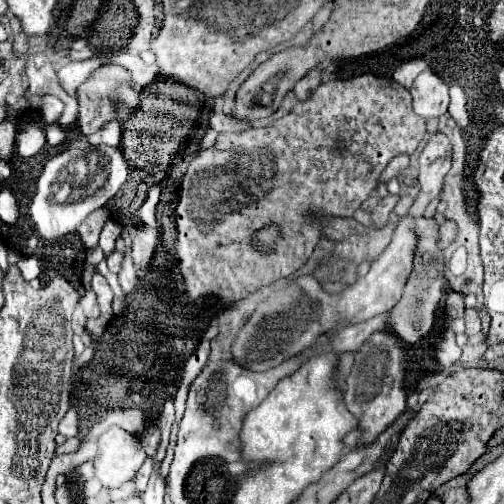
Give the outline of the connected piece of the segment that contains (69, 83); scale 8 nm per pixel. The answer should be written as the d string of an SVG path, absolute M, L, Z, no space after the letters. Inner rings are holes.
M91 57L91 59L85 59L85 61L73 61L69 65L65 65L63 69L59 69L59 83L61 87L69 93L69 95L75 95L79 85L89 77L93 75L93 71L97 71L105 61L101 57Z

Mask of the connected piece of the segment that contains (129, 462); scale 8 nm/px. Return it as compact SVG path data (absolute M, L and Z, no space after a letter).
M109 429L99 437L95 475L101 479L101 483L109 483L109 461L111 461L111 483L131 483L143 459L145 455L141 449L141 441L135 433L123 431L119 435L113 435L113 429Z

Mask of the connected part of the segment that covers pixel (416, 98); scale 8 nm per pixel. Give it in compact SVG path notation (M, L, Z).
M425 69L409 89L413 95L413 109L417 115L431 119L447 113L449 91L443 79L439 79L431 69Z

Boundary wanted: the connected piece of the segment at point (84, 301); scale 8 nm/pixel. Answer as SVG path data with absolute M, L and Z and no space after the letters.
M91 289L85 291L85 295L79 301L79 307L83 309L83 313L87 317L99 317L99 307L97 307L97 301L95 301L95 293Z

